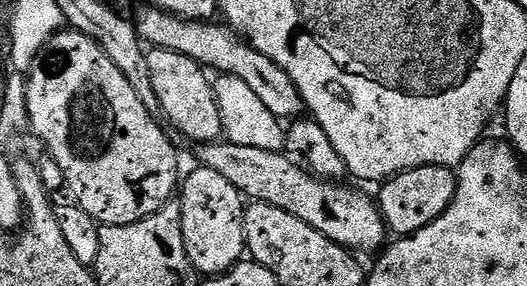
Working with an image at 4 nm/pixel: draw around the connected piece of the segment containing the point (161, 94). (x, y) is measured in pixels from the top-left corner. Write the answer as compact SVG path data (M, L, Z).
M155 47L148 54L148 70L152 73L152 89L156 89L156 98L160 100L165 122L178 130L183 140L191 139L191 144L197 145L223 138L218 98L214 96L214 83L209 79L211 76L207 68L192 61L192 57L184 57L175 51Z

